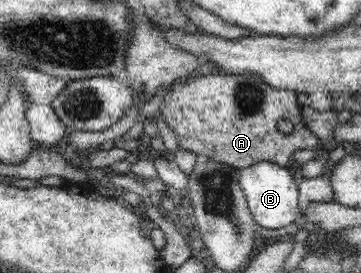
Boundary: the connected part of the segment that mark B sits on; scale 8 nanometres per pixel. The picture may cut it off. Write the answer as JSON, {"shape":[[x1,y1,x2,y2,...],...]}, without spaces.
{"shape":[[260,161,241,169,239,175,239,187,244,191,244,197,257,226,277,230,294,223,300,213,299,187,288,169,268,161]]}

